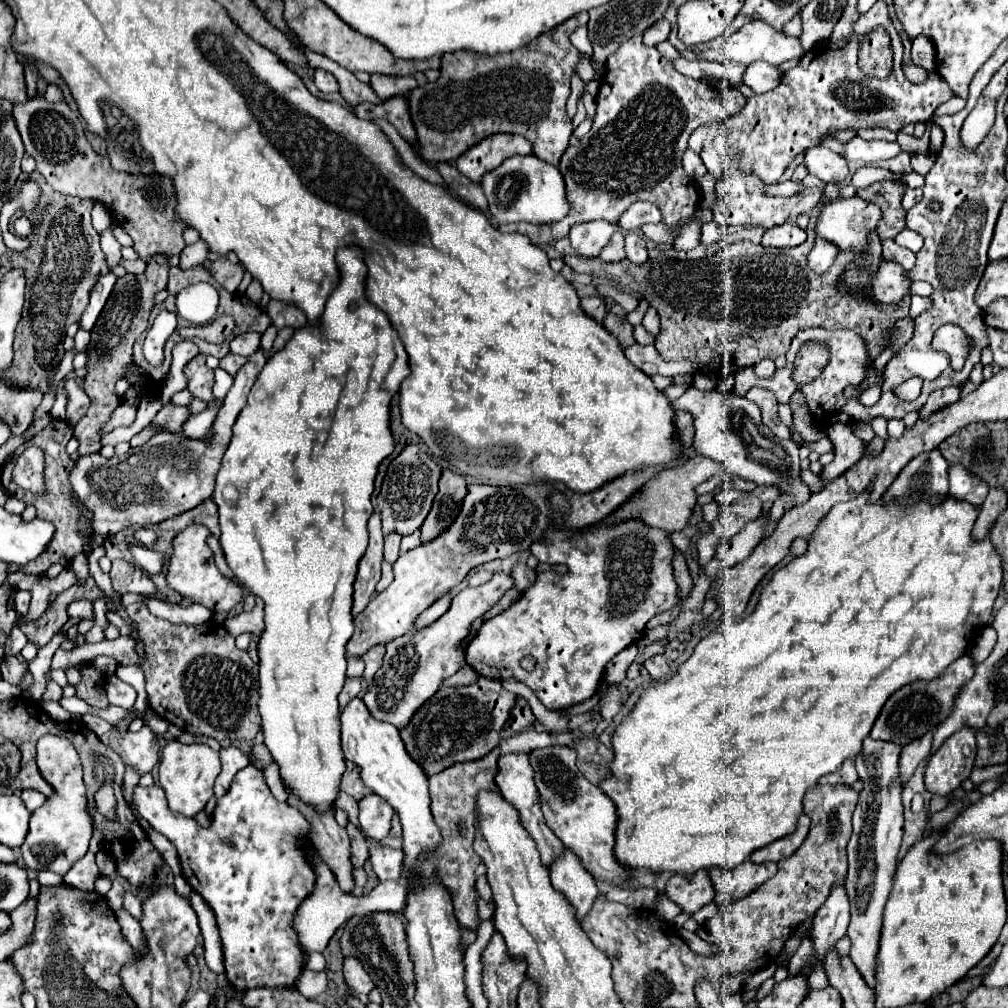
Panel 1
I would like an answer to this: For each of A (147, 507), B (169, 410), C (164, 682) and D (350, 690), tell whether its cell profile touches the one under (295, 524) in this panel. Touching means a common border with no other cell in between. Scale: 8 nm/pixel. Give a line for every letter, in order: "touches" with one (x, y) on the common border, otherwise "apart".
A: touches (233, 425)
B: apart
C: touches (258, 696)
D: touches (338, 695)

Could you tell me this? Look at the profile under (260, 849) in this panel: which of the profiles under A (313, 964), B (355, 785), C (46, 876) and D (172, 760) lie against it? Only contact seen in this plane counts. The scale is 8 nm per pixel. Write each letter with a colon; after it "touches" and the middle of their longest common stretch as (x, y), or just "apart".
A: touches (304, 960)
B: apart
C: apart
D: touches (170, 807)

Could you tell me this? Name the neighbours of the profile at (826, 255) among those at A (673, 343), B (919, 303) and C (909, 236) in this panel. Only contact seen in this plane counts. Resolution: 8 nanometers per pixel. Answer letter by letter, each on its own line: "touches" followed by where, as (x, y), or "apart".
A: touches (823, 271)
B: apart
C: apart

